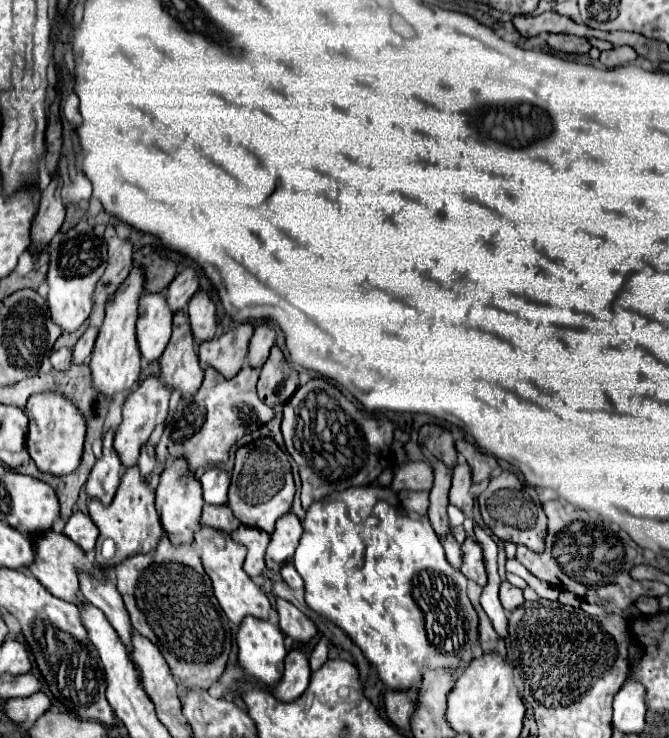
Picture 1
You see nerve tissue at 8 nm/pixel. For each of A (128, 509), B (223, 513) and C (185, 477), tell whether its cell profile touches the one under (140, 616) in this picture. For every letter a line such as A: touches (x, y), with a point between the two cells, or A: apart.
A: touches (138, 553)
B: apart
C: touches (176, 543)

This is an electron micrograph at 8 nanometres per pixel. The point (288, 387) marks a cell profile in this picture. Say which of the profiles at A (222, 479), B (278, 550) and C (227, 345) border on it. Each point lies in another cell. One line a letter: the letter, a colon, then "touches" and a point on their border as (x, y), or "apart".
A: apart
B: apart
C: apart

